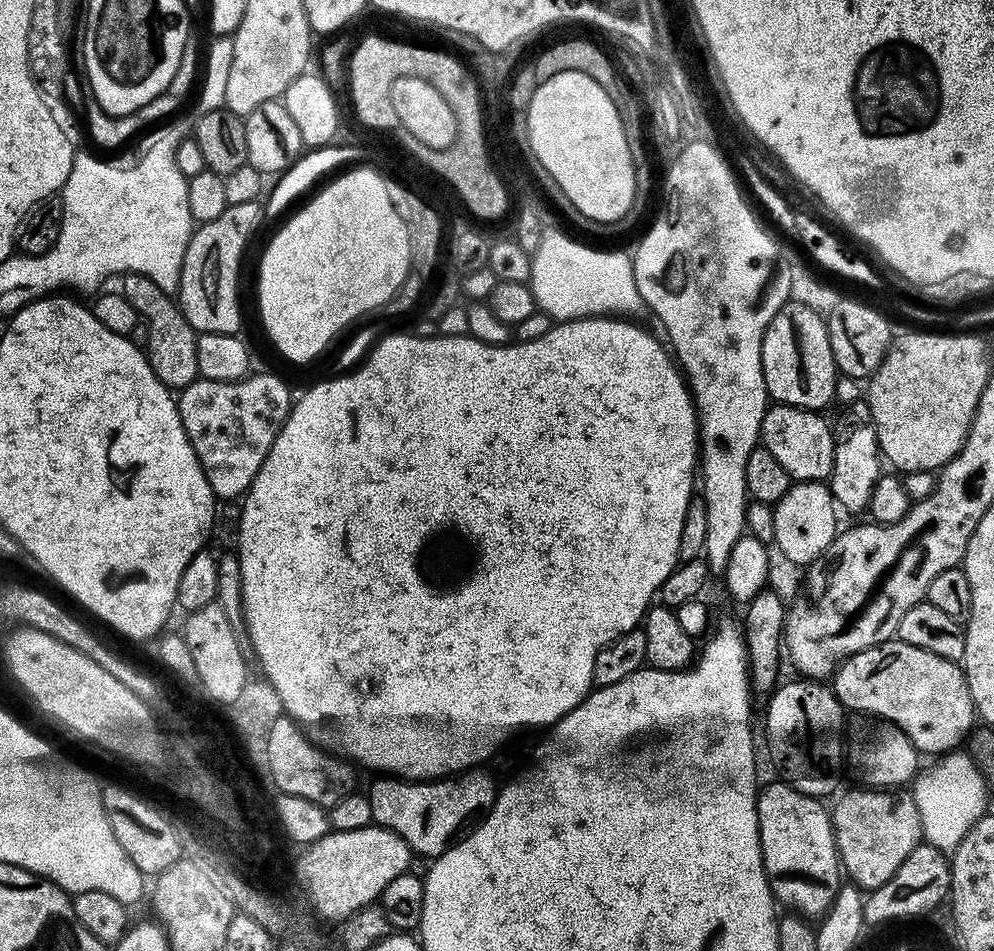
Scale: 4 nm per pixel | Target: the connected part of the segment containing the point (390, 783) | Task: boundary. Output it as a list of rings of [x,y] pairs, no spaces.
[[[469,770],[453,775],[451,778],[439,780],[405,780],[387,774],[377,775],[376,781],[366,789],[372,820],[379,827],[398,834],[398,838],[402,838],[402,842],[406,842],[406,846],[411,848],[417,857],[435,858],[441,856],[457,840],[467,836],[494,806],[498,791],[498,784],[495,784],[497,781],[491,771],[480,771],[484,770]]]

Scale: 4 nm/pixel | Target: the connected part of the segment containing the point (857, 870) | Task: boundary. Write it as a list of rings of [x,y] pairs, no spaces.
[[[859,786],[853,792],[848,792],[840,801],[836,804],[836,809],[833,807],[831,809],[830,815],[832,817],[832,829],[836,835],[836,851],[840,853],[840,863],[842,865],[843,871],[846,873],[853,885],[861,890],[871,890],[882,886],[886,882],[890,882],[890,878],[894,878],[894,874],[898,870],[898,866],[902,866],[902,862],[906,862],[906,858],[910,854],[910,850],[914,850],[921,844],[924,831],[922,830],[922,818],[918,814],[918,806],[916,805],[916,799],[910,794],[904,794],[904,796],[899,796],[901,793],[896,790],[888,791],[874,788],[871,786]]]

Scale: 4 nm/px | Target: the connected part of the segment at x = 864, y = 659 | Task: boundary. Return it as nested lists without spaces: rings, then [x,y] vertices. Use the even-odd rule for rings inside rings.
[[[899,638],[890,639],[884,644],[854,654],[836,669],[835,680],[834,691],[844,709],[849,713],[869,712],[872,715],[869,717],[892,724],[898,730],[902,730],[902,734],[906,734],[906,738],[920,754],[951,754],[957,751],[961,747],[960,743],[969,739],[978,720],[963,667],[957,661],[930,654],[930,650],[910,646]]]

